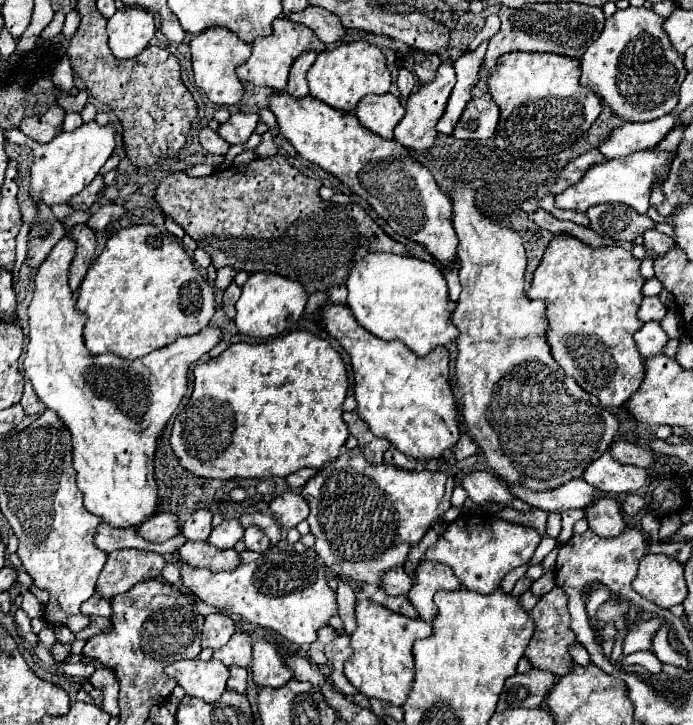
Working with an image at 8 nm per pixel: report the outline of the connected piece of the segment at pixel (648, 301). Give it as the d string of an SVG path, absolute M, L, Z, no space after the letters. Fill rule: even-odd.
M651 296L651 298L643 298L641 302L641 308L637 312L637 318L641 322L649 322L649 320L661 320L665 316L667 308L661 304L661 300L657 296Z

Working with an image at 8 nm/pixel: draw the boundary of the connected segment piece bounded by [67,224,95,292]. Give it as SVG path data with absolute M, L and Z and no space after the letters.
M79 224L71 228L67 234L71 234L71 238L77 242L77 254L71 264L71 272L69 272L69 286L75 292L91 266L91 260L95 254L95 232L87 228L85 224Z

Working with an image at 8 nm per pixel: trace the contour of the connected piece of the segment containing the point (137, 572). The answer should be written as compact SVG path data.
M117 550L107 556L107 564L97 580L95 594L101 598L115 598L127 592L137 582L157 578L165 566L161 554L143 550Z

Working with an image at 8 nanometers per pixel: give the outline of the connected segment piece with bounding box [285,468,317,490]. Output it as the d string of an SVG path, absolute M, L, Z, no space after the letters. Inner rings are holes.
M305 468L305 470L299 470L299 472L293 472L291 476L287 476L285 478L285 482L287 482L287 486L291 488L291 490L297 490L297 488L301 488L311 476L315 476L317 474L317 470L309 470L309 468Z

